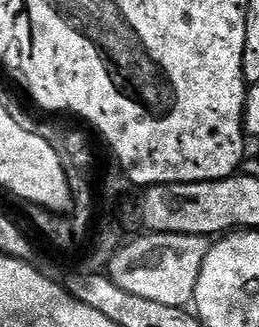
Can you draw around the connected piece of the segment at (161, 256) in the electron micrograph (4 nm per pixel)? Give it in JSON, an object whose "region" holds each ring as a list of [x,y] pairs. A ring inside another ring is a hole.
{"region":[[[143,233],[140,239],[134,239],[124,242],[111,256],[111,280],[136,297],[145,297],[149,301],[157,301],[160,305],[186,308],[194,300],[197,277],[211,248],[208,236]]]}

